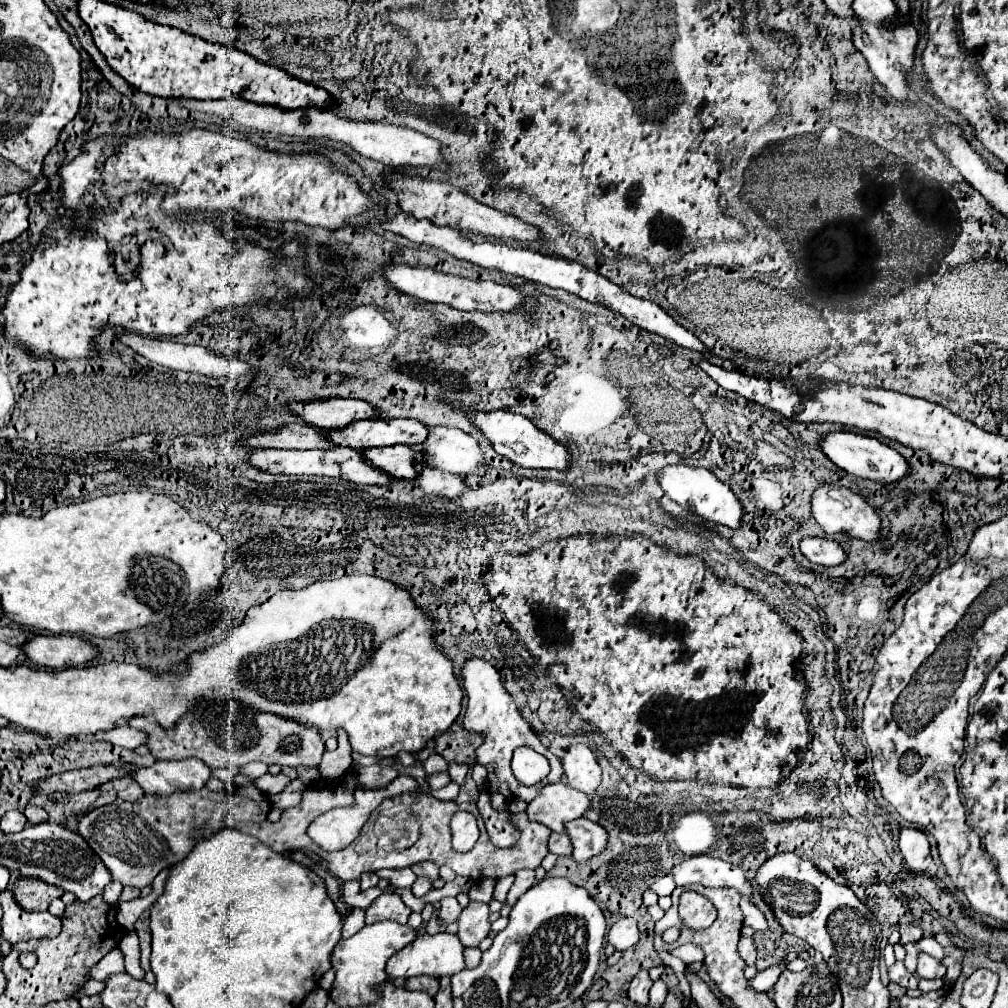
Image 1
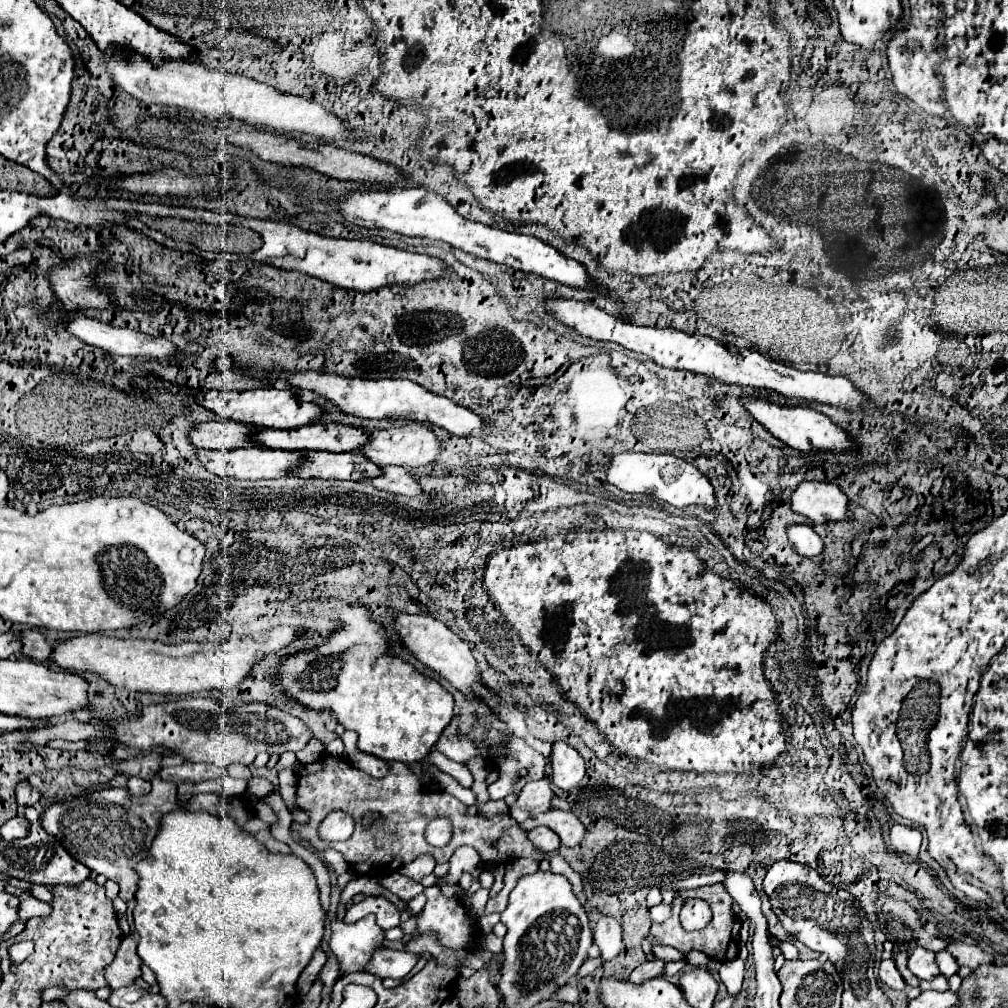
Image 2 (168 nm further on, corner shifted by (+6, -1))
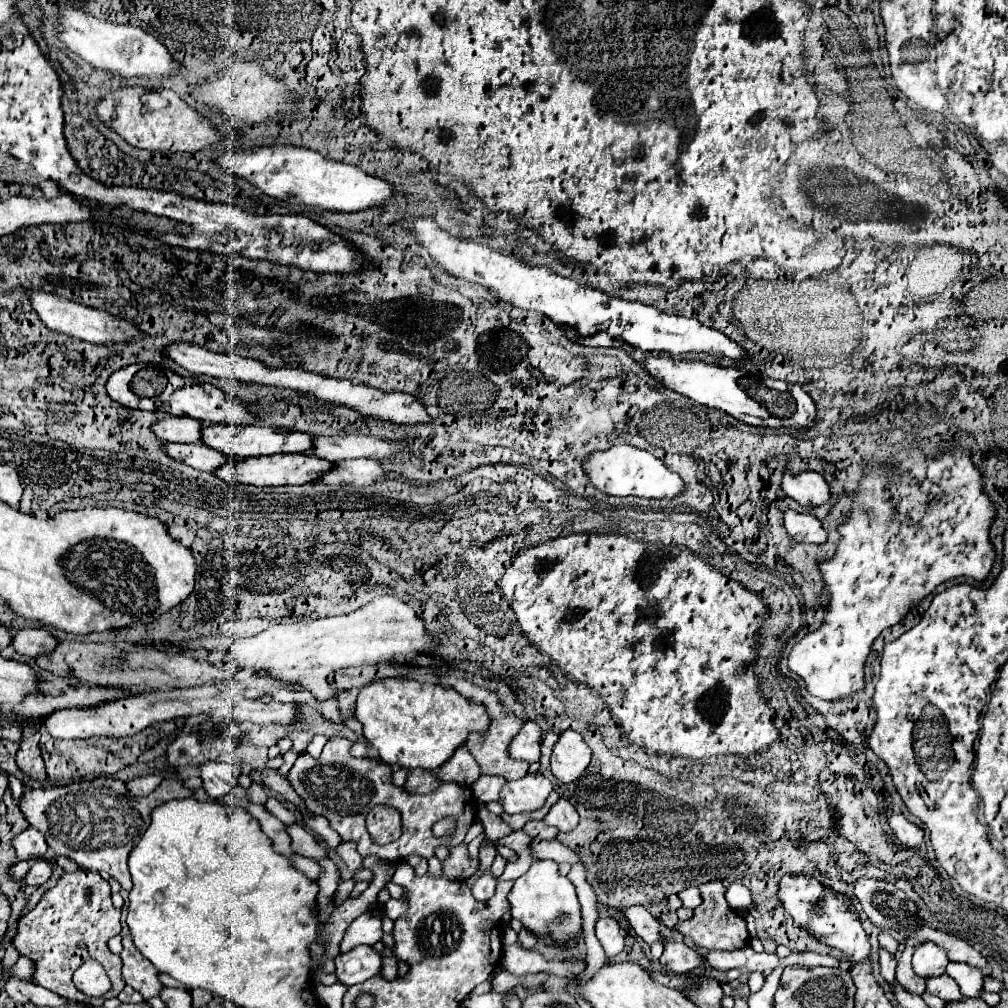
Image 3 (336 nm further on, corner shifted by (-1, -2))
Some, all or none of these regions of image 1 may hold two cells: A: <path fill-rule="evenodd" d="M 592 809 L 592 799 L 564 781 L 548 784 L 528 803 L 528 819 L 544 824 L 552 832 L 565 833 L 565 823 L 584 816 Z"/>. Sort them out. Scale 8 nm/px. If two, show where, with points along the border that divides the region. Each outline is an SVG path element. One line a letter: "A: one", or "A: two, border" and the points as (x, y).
A: one

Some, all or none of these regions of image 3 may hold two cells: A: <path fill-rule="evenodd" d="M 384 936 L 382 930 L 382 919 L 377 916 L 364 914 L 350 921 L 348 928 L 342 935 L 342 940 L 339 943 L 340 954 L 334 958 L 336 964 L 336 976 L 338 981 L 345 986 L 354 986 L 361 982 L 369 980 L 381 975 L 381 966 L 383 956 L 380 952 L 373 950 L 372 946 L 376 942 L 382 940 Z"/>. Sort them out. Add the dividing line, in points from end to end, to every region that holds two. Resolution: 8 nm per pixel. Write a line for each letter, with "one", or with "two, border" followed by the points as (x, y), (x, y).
A: two, border (371, 946), (361, 944), (351, 950), (340, 952)

